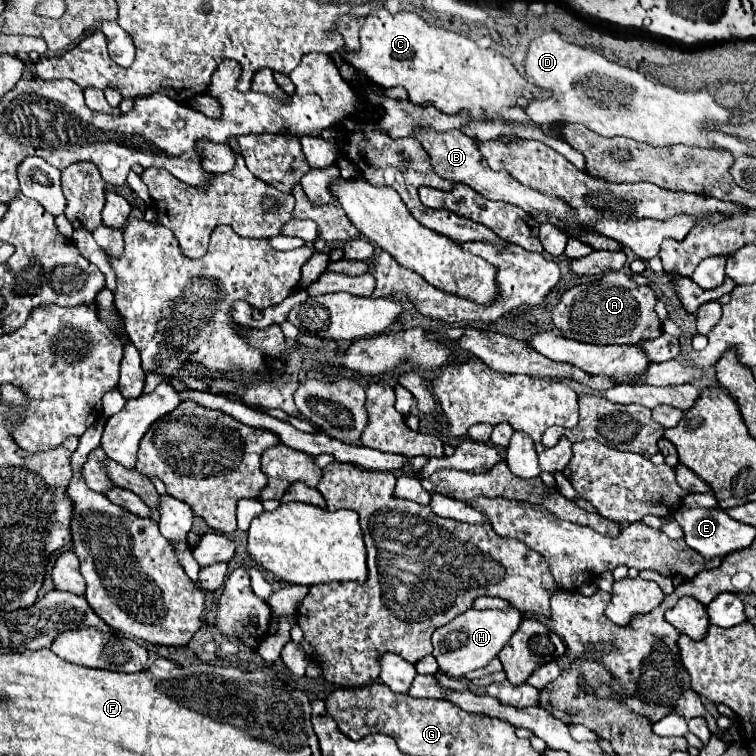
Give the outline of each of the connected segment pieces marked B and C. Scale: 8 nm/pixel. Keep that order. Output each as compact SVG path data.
M453 130L453 132L415 132L413 134L423 148L427 150L427 154L431 156L433 162L433 170L445 178L445 180L453 180L453 182L463 182L467 186L471 186L475 192L479 192L481 196L489 198L489 200L503 200L509 204L515 204L519 208L523 208L525 212L533 214L533 212L541 212L547 216L555 216L555 218L565 218L565 216L575 216L577 212L559 196L549 196L543 192L537 192L533 188L525 188L525 184L519 184L509 172L495 172L489 168L489 164L485 164L485 158L481 158L481 152L477 148L477 142L469 136L465 136L461 130Z
M379 8L375 14L369 14L359 20L361 22L361 48L357 52L345 52L343 50L343 60L349 62L355 70L361 70L371 82L379 84L381 88L395 88L403 86L409 94L409 100L413 104L433 104L445 114L457 114L459 110L469 110L469 114L475 120L497 120L501 118L501 108L505 106L523 106L525 96L533 92L533 98L549 96L549 92L541 92L537 86L529 84L517 70L515 66L501 56L499 52L491 48L479 48L473 40L455 34L445 28L437 28L427 24L421 16L415 12L401 10L397 14L391 14L385 8Z

